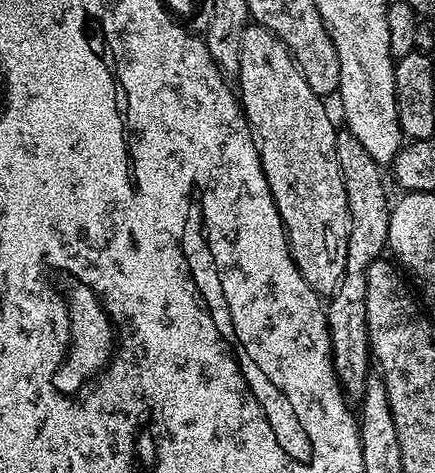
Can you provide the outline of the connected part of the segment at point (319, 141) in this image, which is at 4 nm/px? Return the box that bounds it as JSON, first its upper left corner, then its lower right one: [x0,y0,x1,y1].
[238,24,350,296]

